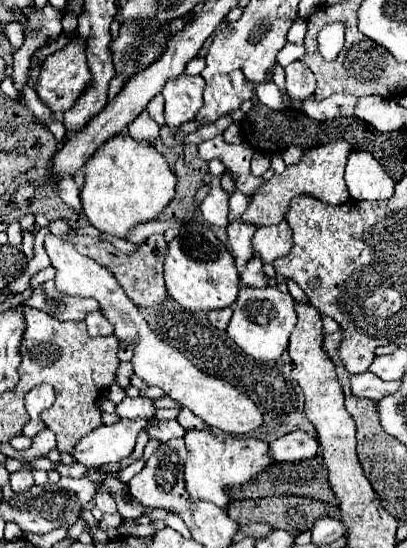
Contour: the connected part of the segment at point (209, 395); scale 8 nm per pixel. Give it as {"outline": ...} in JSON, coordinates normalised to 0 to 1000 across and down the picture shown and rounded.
{"outline":[[[128,427],[108,438],[108,456],[123,471],[123,482],[138,489],[138,526],[157,536],[177,540],[216,540],[236,544],[246,551],[246,569],[280,591],[280,613],[290,620],[305,620],[310,628],[329,631],[329,682],[344,686],[364,704],[388,704],[418,723],[428,734],[437,734],[447,745],[472,748],[486,763],[496,763],[516,781],[545,785],[555,792],[609,792],[629,785],[644,774],[639,748],[619,741],[619,730],[585,715],[575,704],[565,704],[550,693],[516,690],[496,675],[486,675],[462,653],[452,653],[432,635],[403,628],[354,588],[339,562],[324,555],[324,547],[310,544],[300,522],[256,493],[256,485],[236,482],[231,474],[192,464],[172,442],[157,442]]]}

